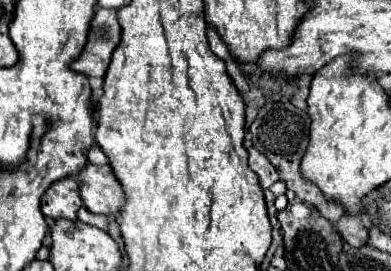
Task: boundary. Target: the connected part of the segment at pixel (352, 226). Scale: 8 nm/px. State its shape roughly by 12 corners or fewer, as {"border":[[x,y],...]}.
{"border":[[342,216],[336,230],[352,248],[368,244],[360,216]]}

